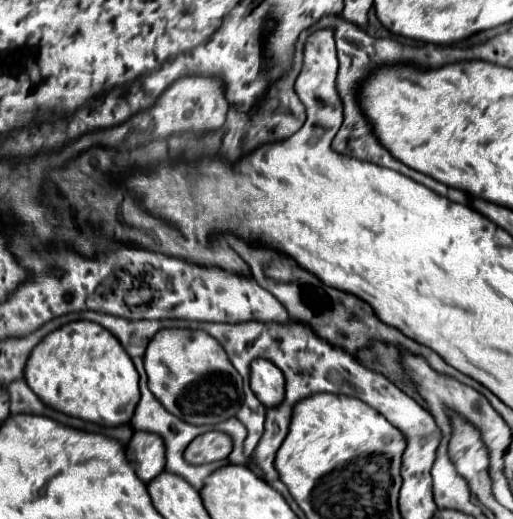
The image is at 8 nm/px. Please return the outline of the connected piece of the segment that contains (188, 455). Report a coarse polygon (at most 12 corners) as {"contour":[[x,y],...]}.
{"contour":[[209,431],[185,449],[193,465],[227,459],[233,441],[227,433]]}

